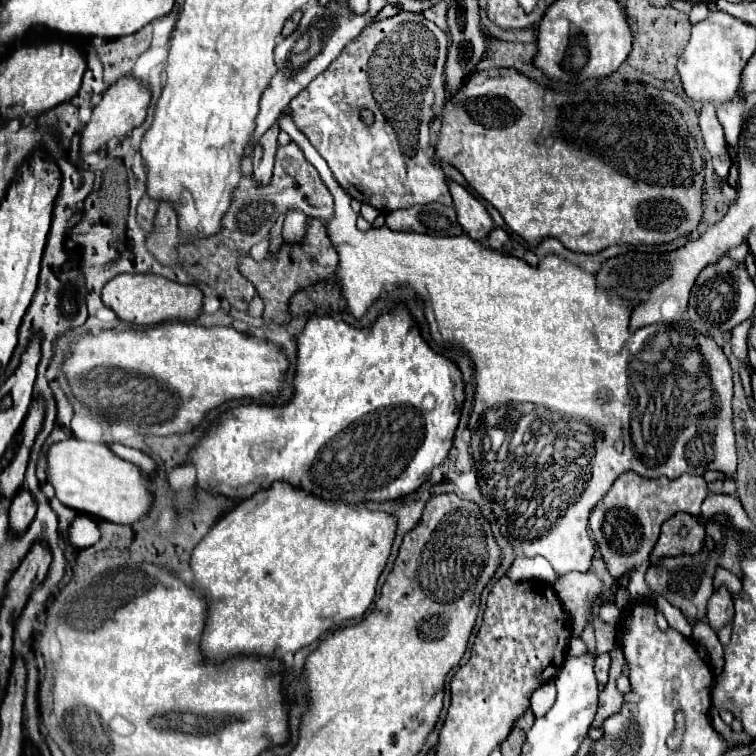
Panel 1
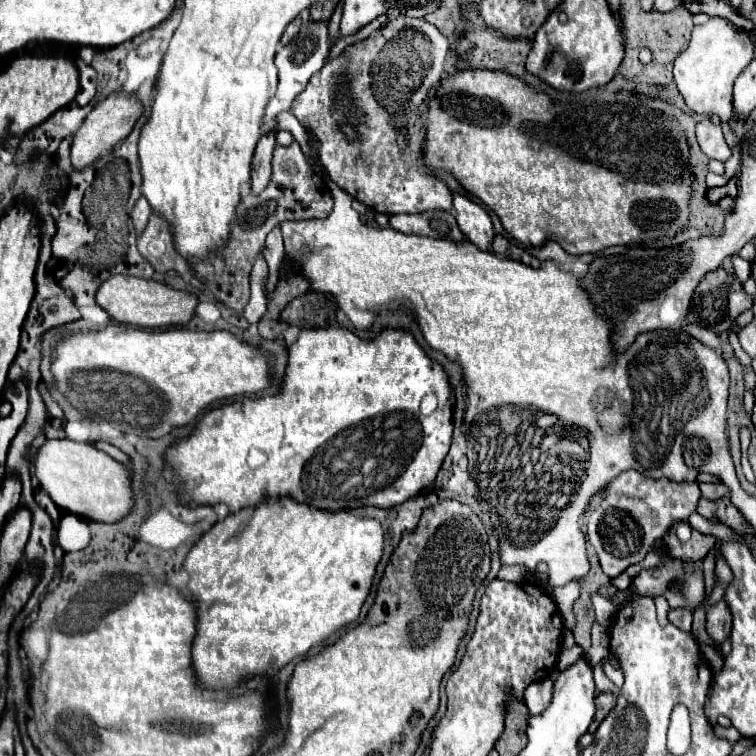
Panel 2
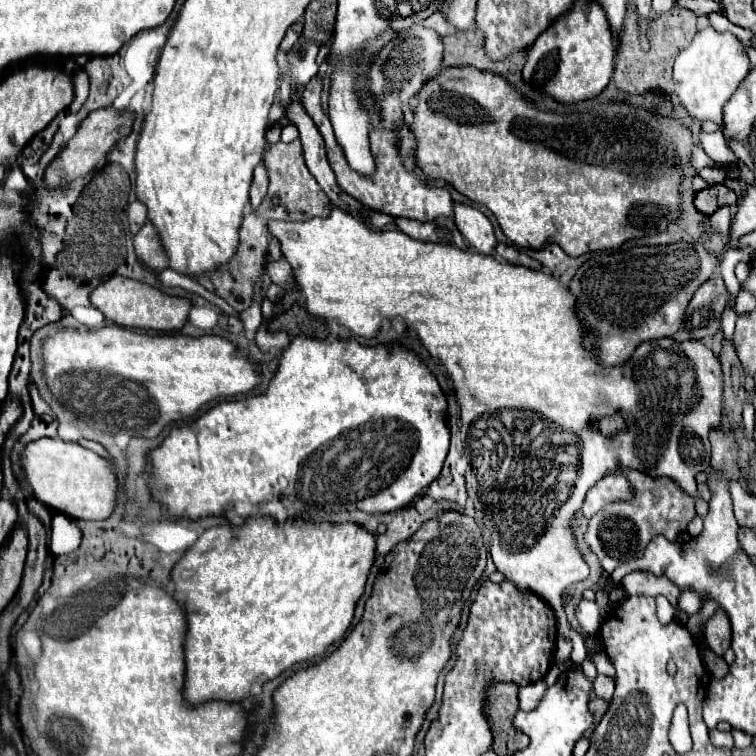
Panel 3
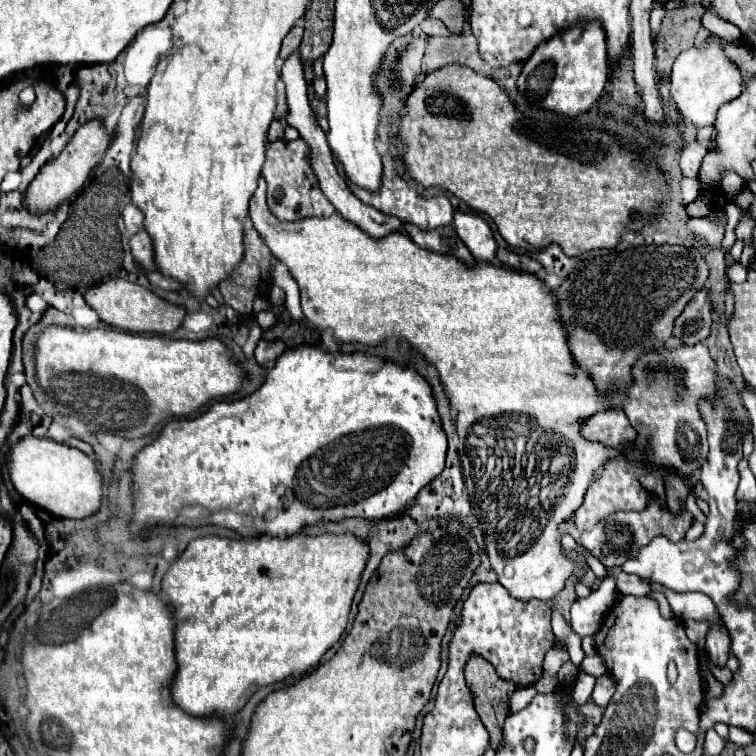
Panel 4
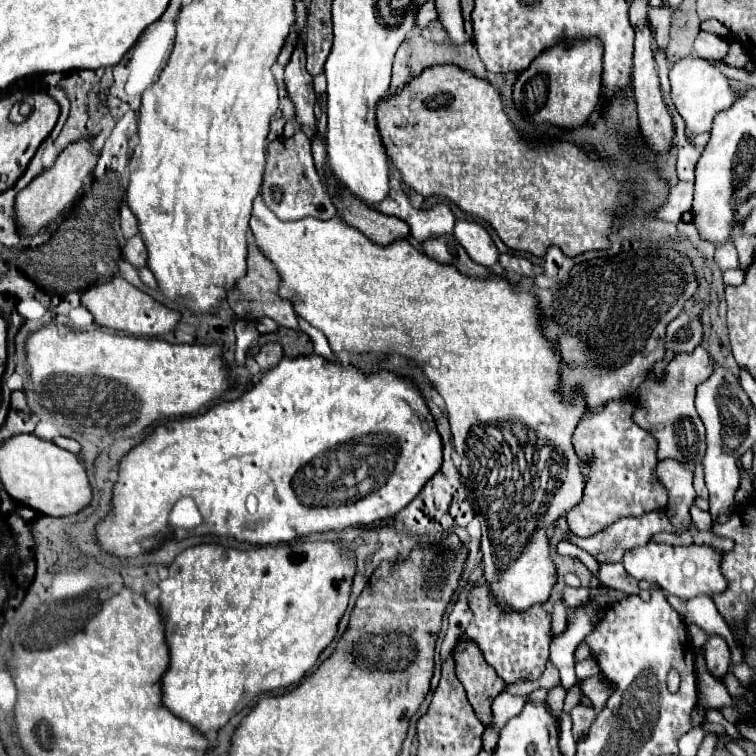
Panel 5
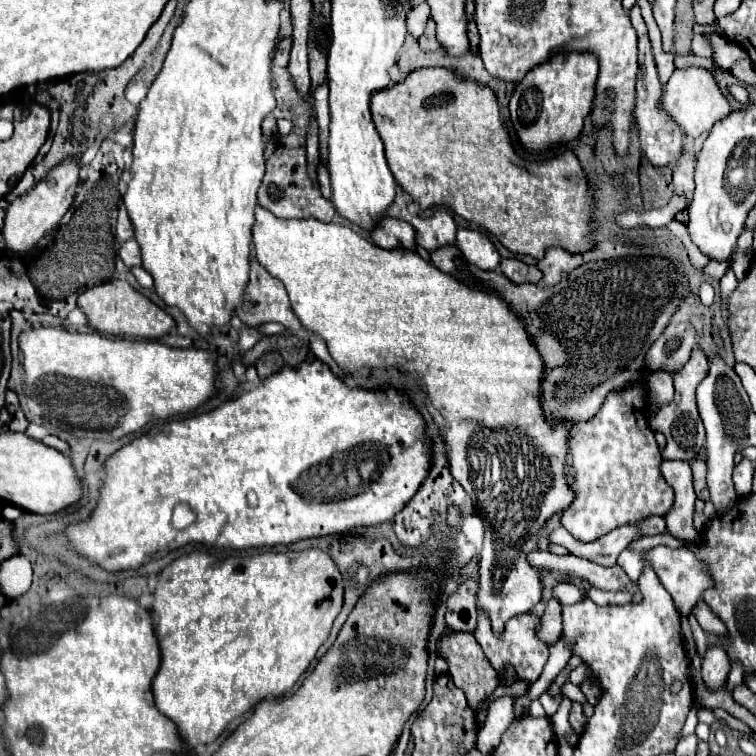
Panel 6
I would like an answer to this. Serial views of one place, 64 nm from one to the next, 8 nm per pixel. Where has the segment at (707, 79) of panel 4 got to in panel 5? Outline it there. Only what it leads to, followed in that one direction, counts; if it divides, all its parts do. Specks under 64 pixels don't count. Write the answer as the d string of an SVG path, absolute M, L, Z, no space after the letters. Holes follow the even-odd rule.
M684 56L684 58L680 58L670 68L670 84L672 84L672 100L676 104L676 110L684 118L686 130L690 134L708 132L712 128L714 116L720 110L730 108L736 102L736 98L738 98L738 90L714 66L714 62L706 60L706 58L698 58L698 56Z

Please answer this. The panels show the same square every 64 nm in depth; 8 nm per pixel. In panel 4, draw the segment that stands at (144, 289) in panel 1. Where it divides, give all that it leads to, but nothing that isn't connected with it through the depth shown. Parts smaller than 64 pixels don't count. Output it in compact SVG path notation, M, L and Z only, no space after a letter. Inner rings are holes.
M112 278L100 286L94 286L86 292L86 304L94 308L100 320L108 326L128 330L128 332L156 332L156 334L172 334L180 328L186 308L166 302L164 298L156 296L152 290L134 284L124 278Z

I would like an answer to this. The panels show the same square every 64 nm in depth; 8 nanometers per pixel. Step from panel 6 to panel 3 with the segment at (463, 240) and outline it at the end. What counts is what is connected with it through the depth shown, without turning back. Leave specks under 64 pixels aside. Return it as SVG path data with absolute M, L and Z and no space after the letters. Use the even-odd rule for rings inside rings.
M454 204L454 220L462 236L466 238L468 246L480 254L492 254L496 246L496 236L490 220L484 212L470 204Z

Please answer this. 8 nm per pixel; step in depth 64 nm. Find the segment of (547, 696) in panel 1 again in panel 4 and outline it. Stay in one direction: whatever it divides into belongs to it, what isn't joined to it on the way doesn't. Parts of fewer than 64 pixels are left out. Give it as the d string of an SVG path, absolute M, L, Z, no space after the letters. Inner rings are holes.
M535 685L519 687L510 696L510 713L519 712L527 707L536 694L538 694L538 692L536 692Z

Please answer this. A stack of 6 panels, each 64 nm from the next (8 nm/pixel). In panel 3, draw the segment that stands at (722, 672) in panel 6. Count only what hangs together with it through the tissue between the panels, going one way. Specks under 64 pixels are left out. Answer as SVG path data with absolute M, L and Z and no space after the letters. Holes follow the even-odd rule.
M718 610L704 626L704 638L706 644L718 654L722 656L726 652L726 648L730 648L730 620L726 616L724 610Z

